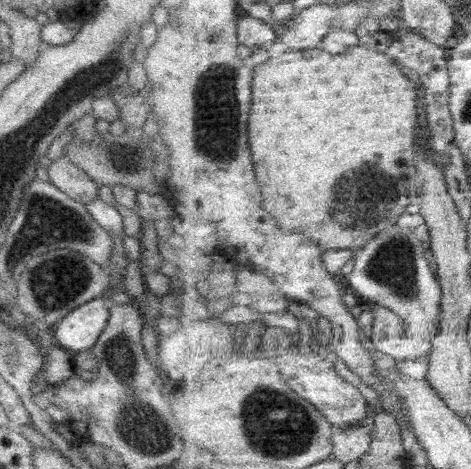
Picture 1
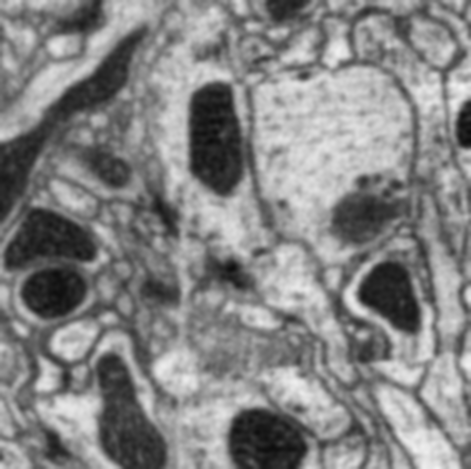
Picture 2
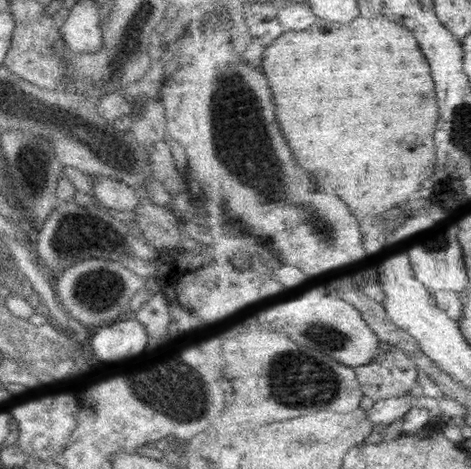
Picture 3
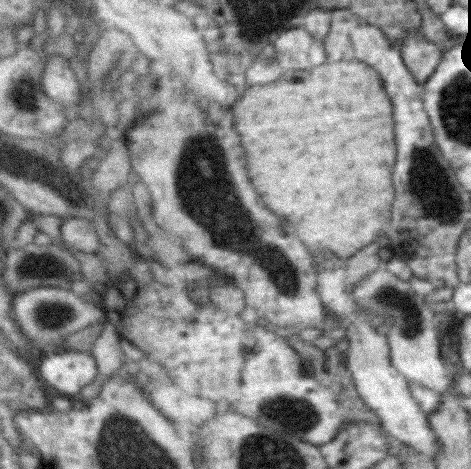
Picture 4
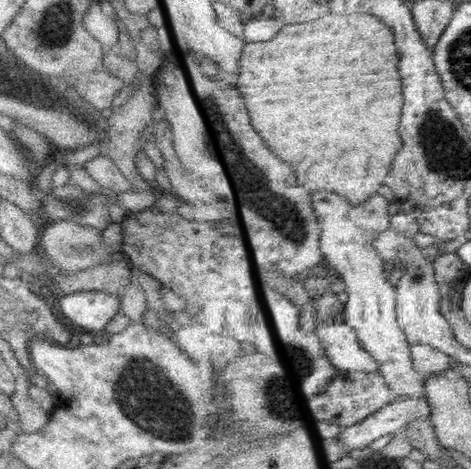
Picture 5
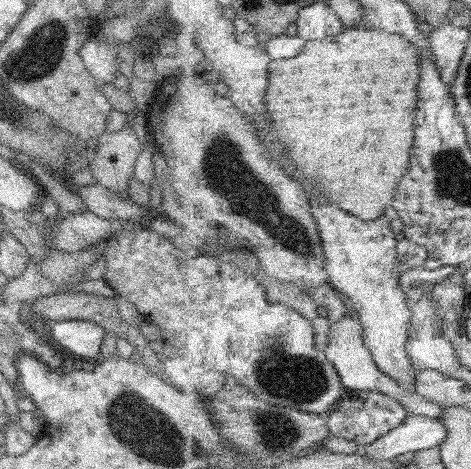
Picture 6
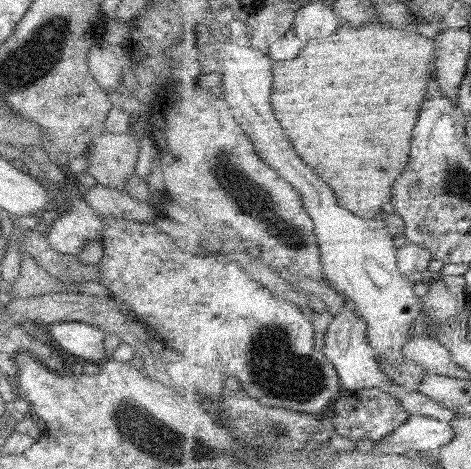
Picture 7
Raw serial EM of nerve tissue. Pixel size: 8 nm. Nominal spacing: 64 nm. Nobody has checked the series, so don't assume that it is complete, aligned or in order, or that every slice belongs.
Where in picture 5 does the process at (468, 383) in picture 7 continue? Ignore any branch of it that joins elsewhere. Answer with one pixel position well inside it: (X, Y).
(431, 362)

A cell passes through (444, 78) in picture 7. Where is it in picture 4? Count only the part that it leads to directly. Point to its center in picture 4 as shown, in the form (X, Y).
(425, 59)

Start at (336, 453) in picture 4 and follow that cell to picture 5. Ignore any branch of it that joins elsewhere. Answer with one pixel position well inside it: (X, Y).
(354, 396)

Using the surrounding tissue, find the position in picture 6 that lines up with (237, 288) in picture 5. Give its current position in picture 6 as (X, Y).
(220, 318)

